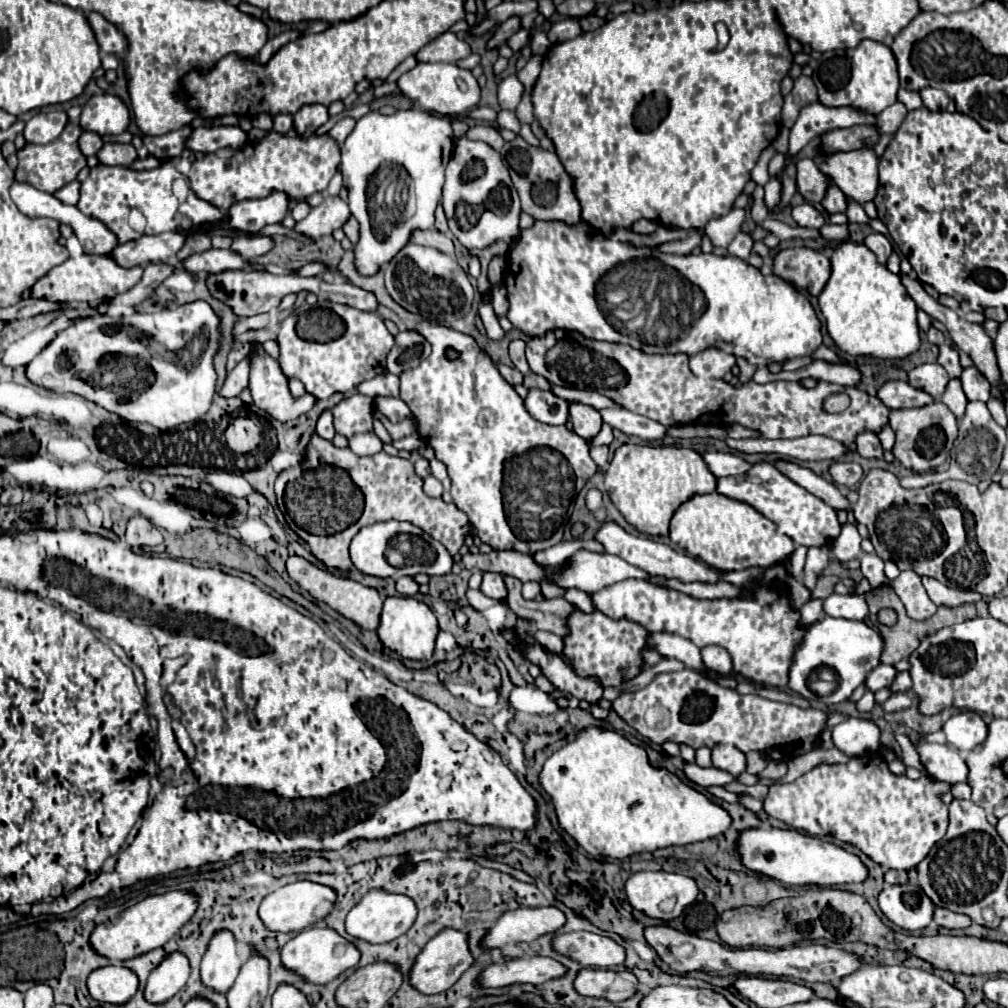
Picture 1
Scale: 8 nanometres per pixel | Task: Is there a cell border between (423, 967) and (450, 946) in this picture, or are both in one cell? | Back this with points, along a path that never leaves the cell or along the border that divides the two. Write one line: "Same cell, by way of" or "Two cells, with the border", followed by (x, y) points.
Same cell, by way of (435, 954)

